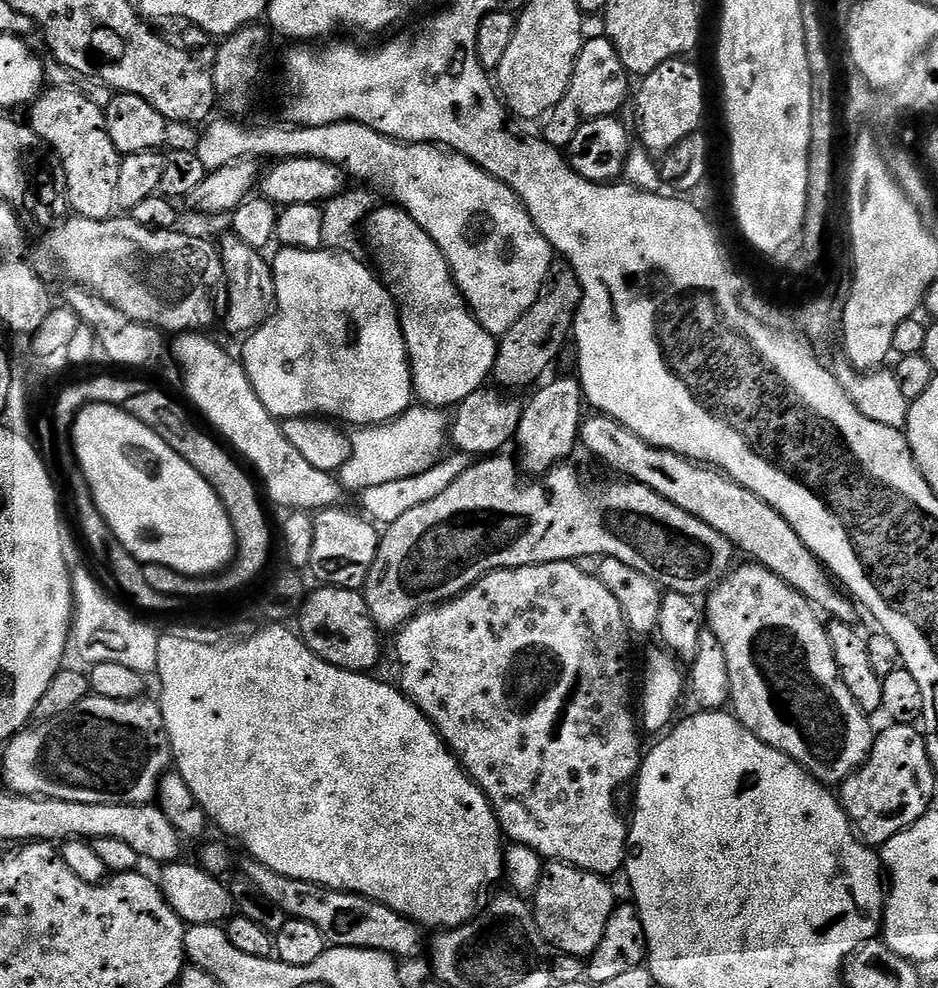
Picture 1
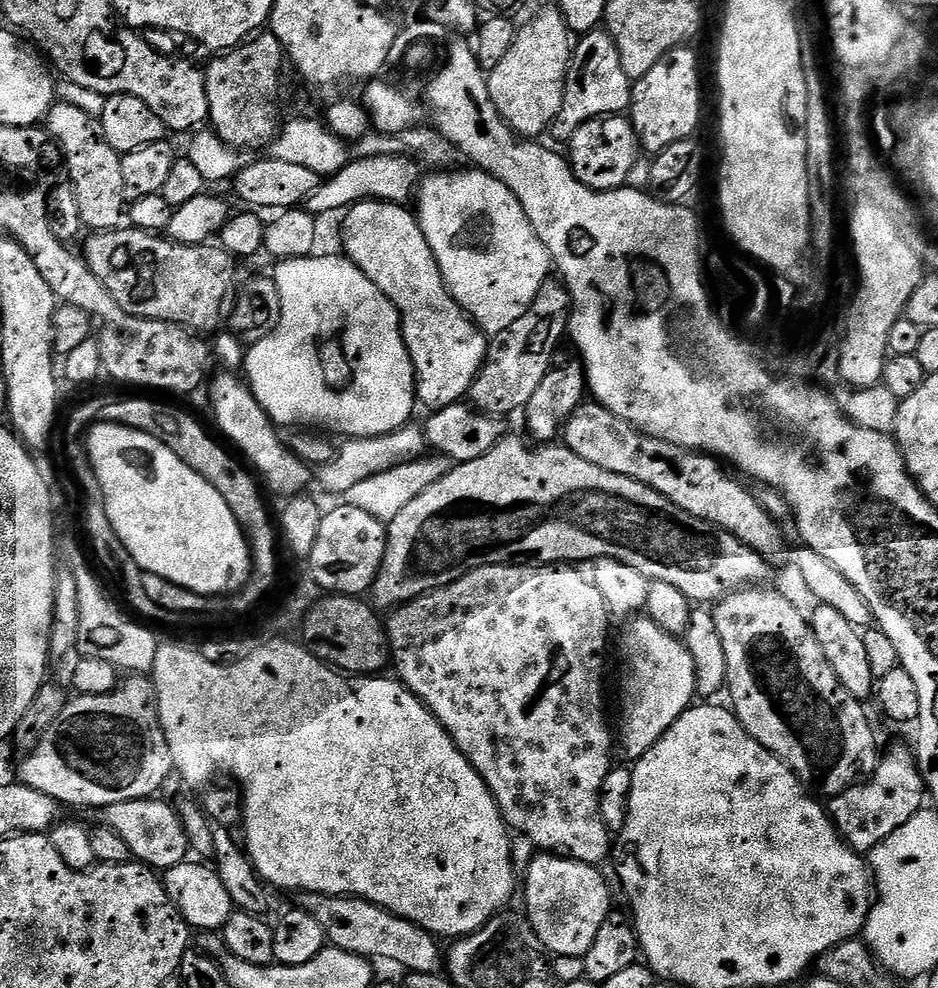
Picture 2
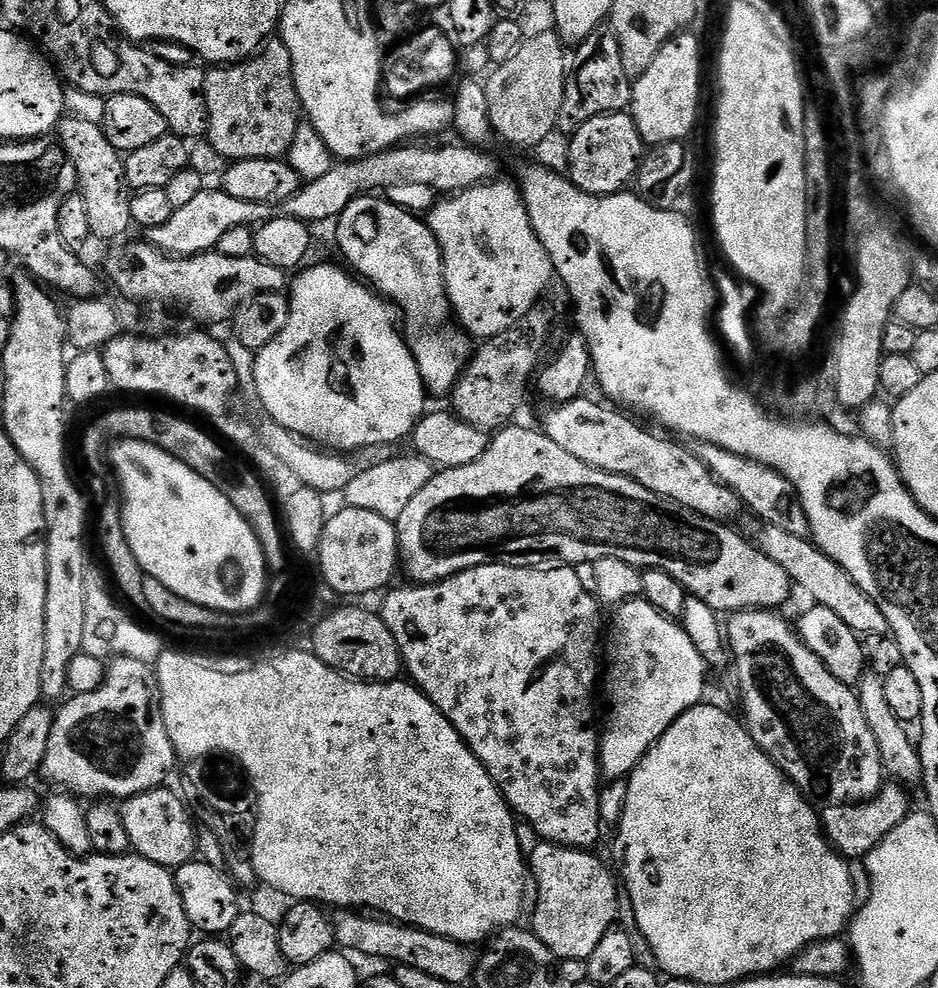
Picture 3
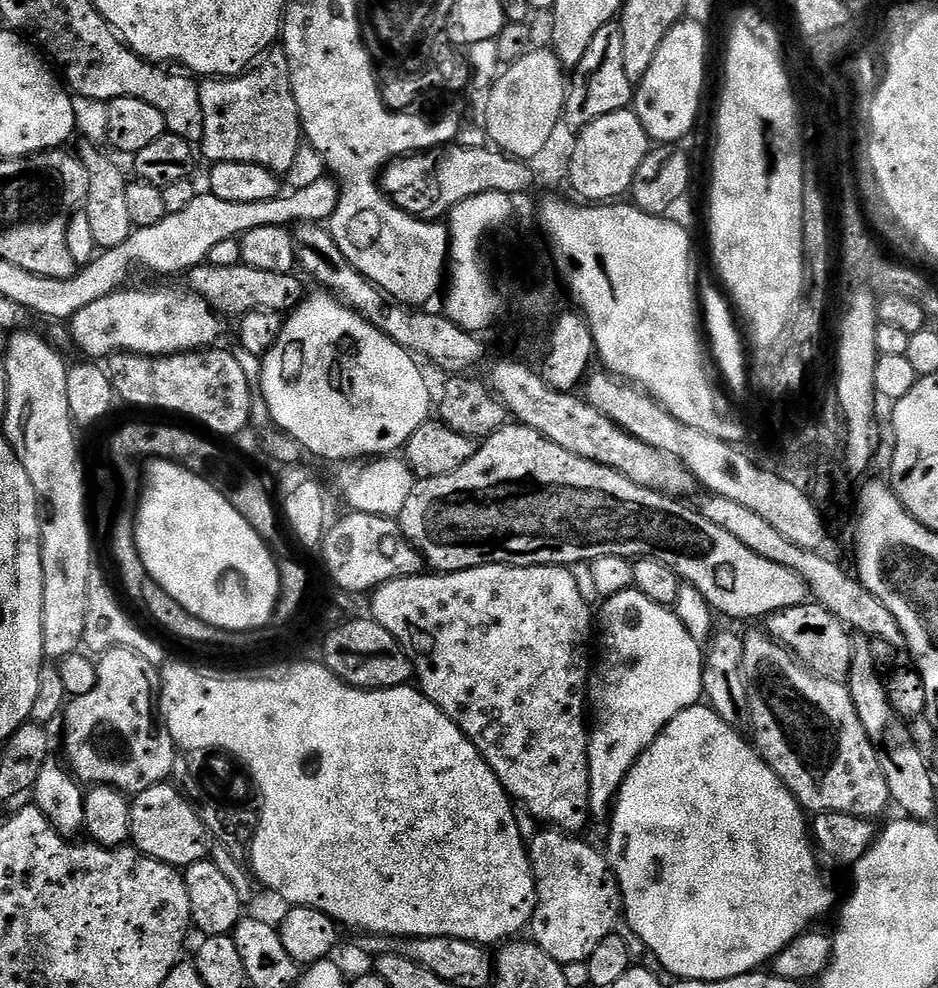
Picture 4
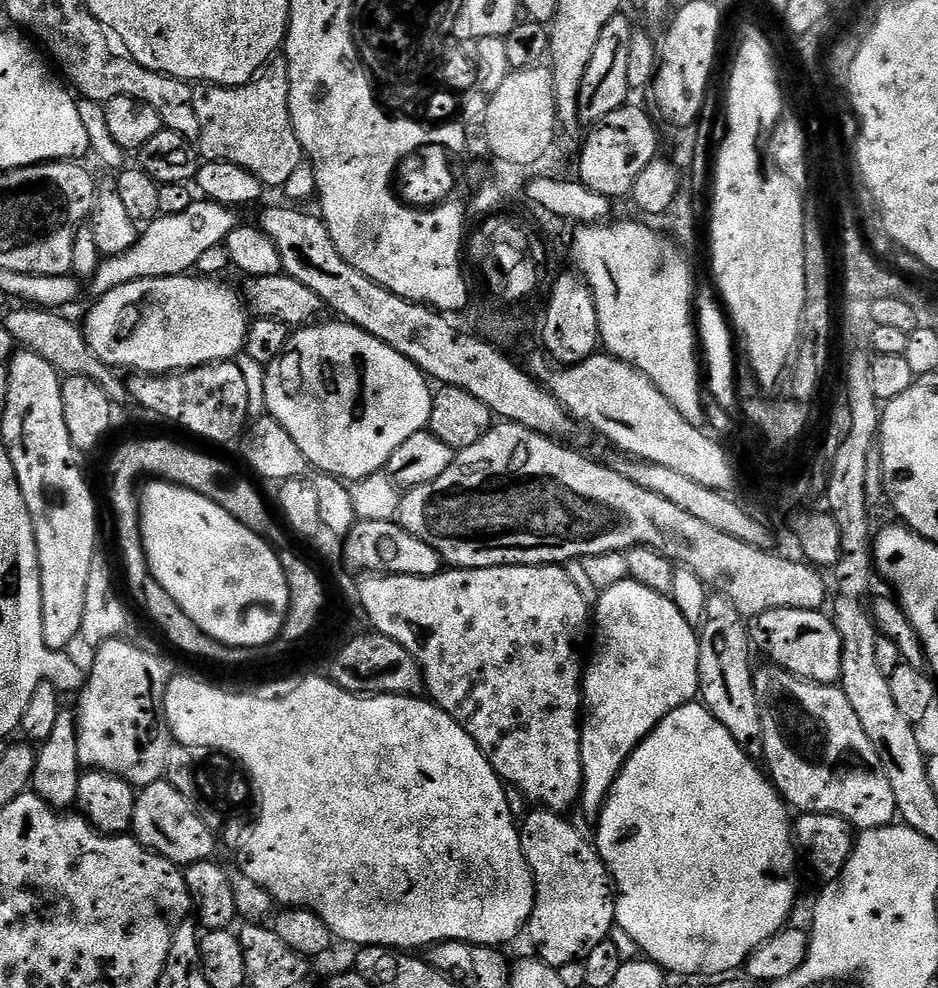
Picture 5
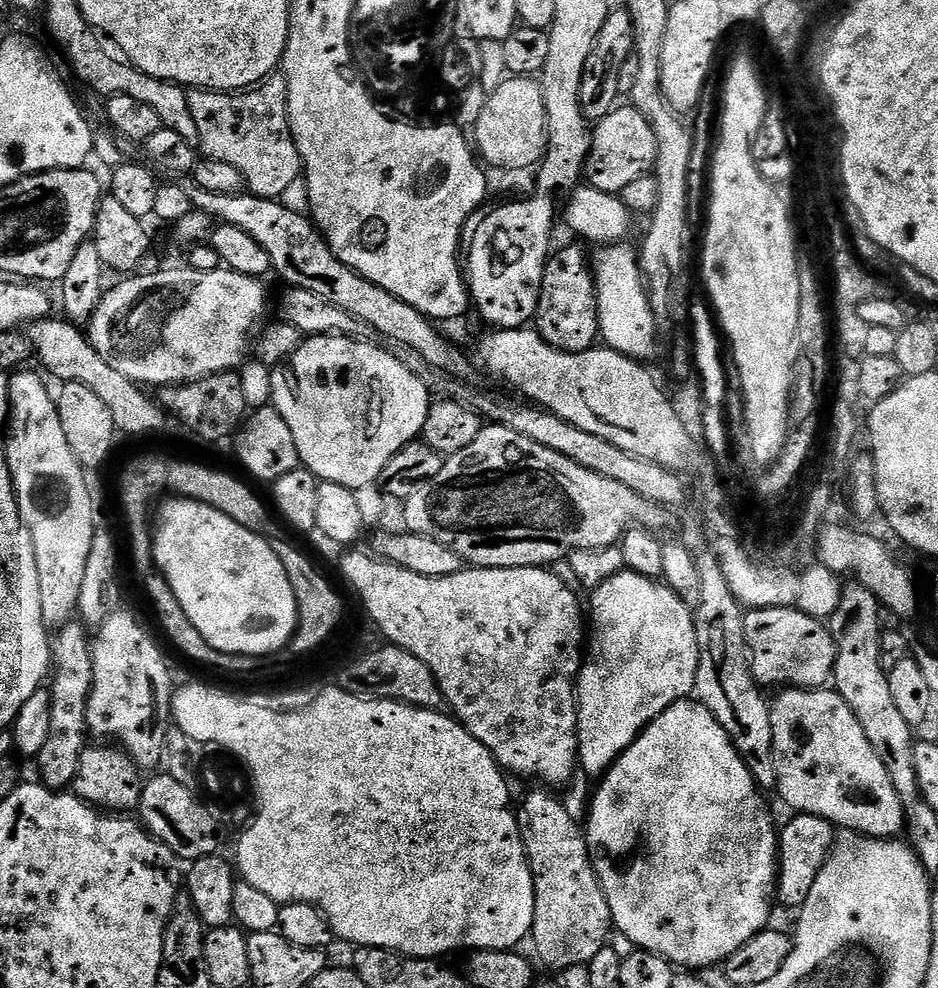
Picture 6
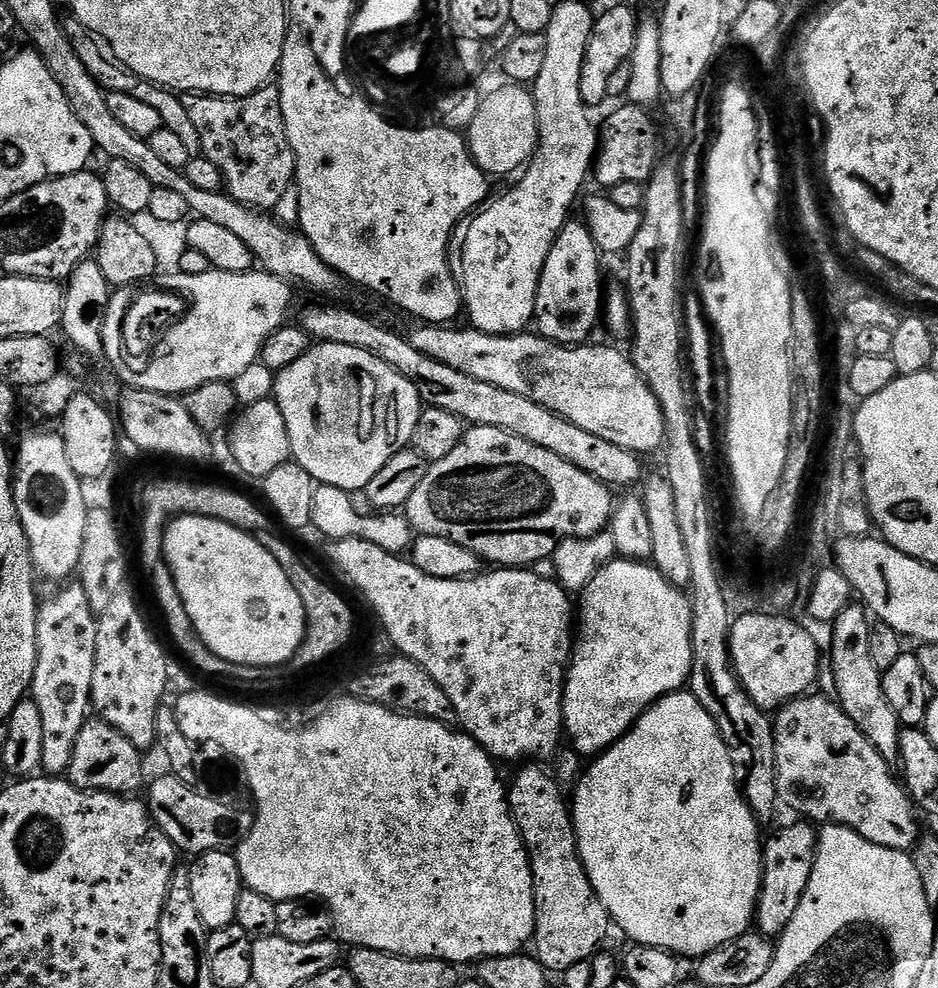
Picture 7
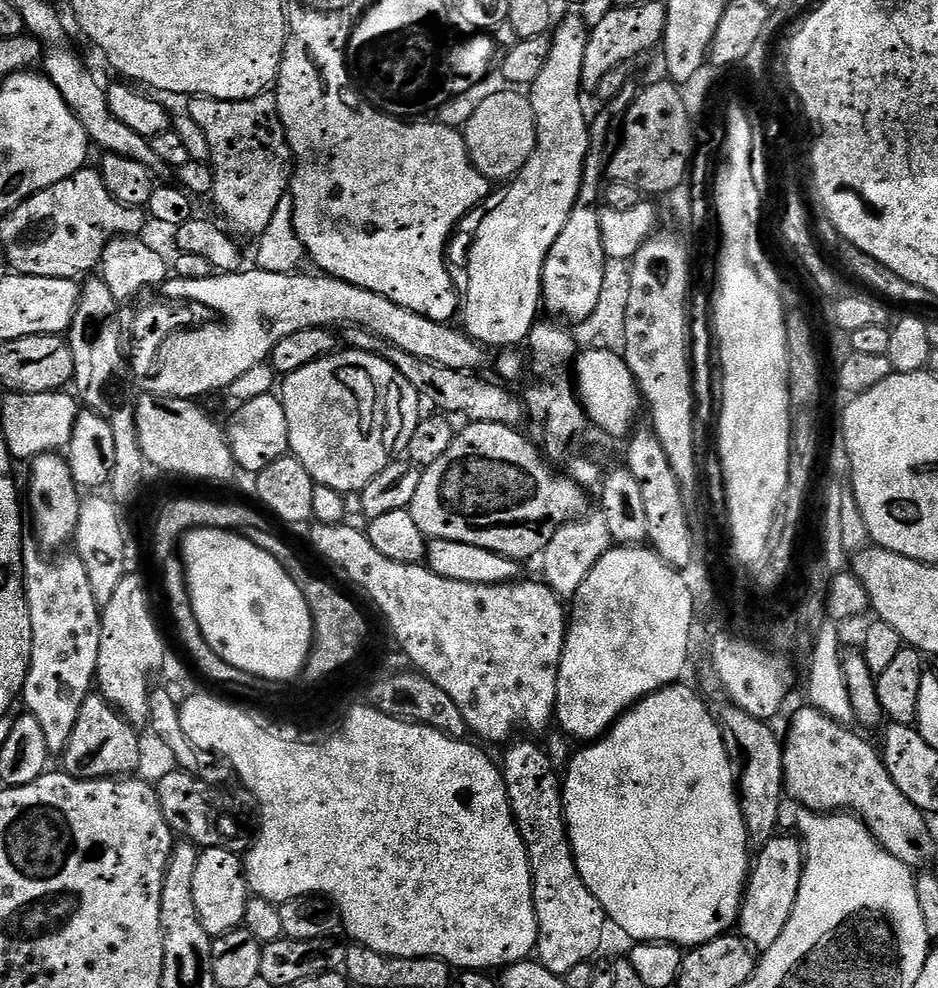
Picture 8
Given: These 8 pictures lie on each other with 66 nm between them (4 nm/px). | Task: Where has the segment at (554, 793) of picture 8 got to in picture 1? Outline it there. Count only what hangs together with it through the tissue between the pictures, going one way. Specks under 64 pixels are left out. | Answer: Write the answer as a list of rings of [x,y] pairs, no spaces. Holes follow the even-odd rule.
[[[545,863],[531,906],[536,913],[538,930],[557,953],[587,958],[592,955],[598,942],[602,942],[606,922],[610,922],[610,914],[618,903],[618,897],[608,884],[611,883],[605,877],[584,872],[572,864]]]

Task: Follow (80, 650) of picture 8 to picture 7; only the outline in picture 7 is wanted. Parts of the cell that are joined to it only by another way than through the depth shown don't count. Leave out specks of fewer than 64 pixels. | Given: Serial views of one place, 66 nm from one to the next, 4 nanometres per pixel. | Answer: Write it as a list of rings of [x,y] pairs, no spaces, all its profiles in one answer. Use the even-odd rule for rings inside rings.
[[[68,582],[57,592],[39,601],[36,610],[36,665],[30,689],[30,698],[38,706],[42,714],[42,762],[41,769],[53,778],[65,775],[70,766],[70,758],[74,756],[74,742],[78,742],[78,734],[82,734],[82,726],[90,718],[92,708],[92,679],[94,678],[94,662],[98,646],[97,613],[92,611],[86,598],[86,590],[79,582]]]

